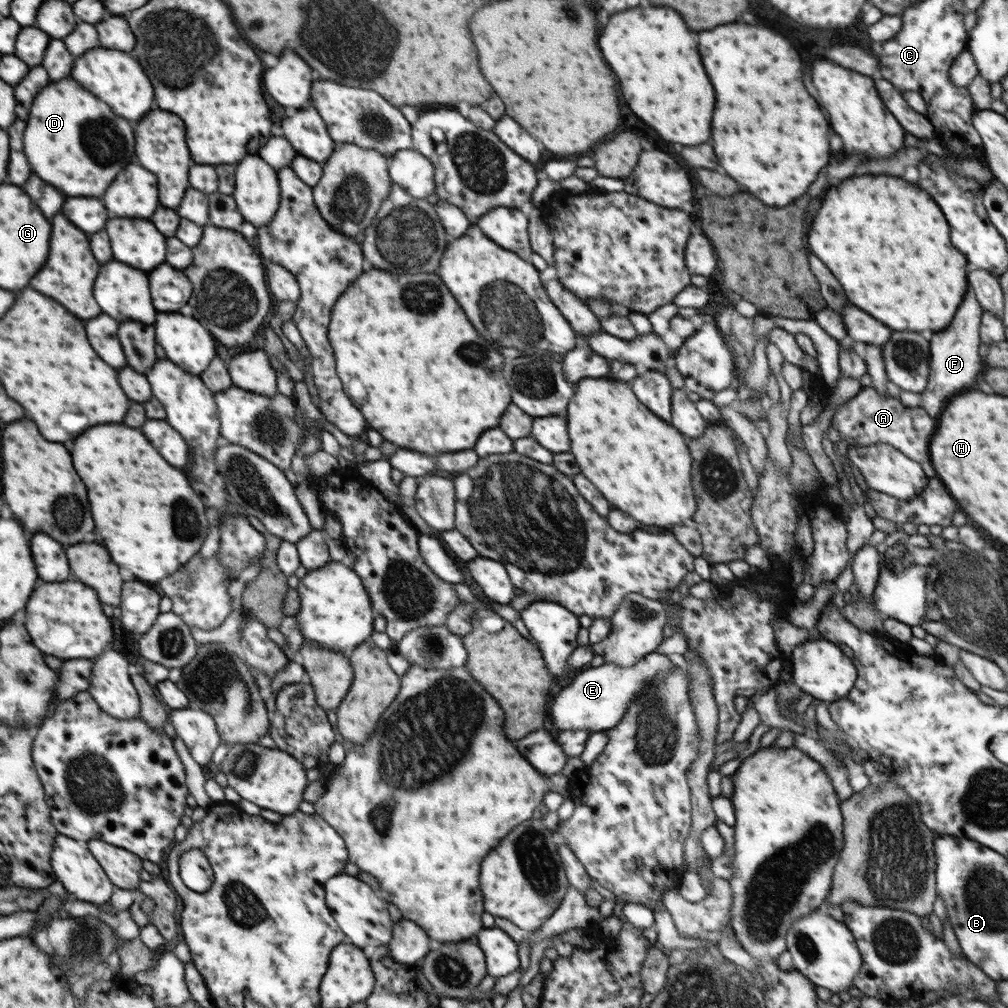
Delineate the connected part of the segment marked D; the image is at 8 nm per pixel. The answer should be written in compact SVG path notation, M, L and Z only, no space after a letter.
M64 78L60 82L50 81L36 95L23 132L24 156L32 172L36 172L44 182L54 184L66 196L102 196L120 170L128 164L138 164L132 138L134 132L128 120L116 116L104 102L94 98L92 92L84 90L84 86Z

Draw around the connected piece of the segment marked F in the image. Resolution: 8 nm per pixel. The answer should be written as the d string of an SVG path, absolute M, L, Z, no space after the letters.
M970 288L968 292L964 294L964 300L952 320L952 324L938 332L938 334L932 334L930 338L930 370L926 388L920 393L921 404L920 407L932 418L938 416L944 408L944 404L958 392L966 390L966 388L972 388L980 370L982 370L982 357L978 353L981 343L981 337L979 336L981 317L983 309L978 303L978 300L974 298L974 294Z

